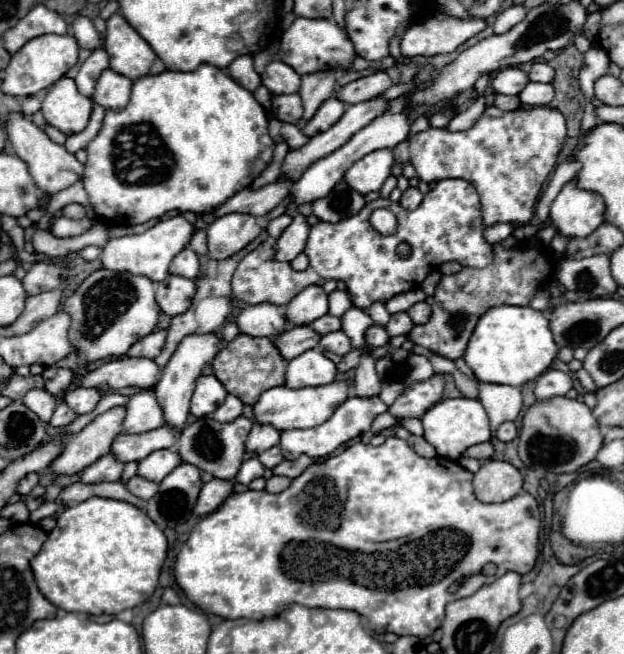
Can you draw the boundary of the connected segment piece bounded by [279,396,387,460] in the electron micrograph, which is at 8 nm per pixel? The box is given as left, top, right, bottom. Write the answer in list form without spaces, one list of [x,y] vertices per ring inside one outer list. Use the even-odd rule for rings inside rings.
[[[351,396],[347,398],[335,412],[333,416],[315,426],[315,428],[305,428],[305,430],[285,430],[281,434],[281,452],[283,452],[283,458],[285,460],[293,460],[293,458],[299,458],[301,454],[309,454],[311,458],[323,458],[323,456],[329,456],[333,450],[337,450],[341,444],[357,438],[359,434],[367,432],[371,428],[371,422],[375,420],[375,416],[387,412],[387,406],[379,400],[379,398],[357,398],[357,396]]]

